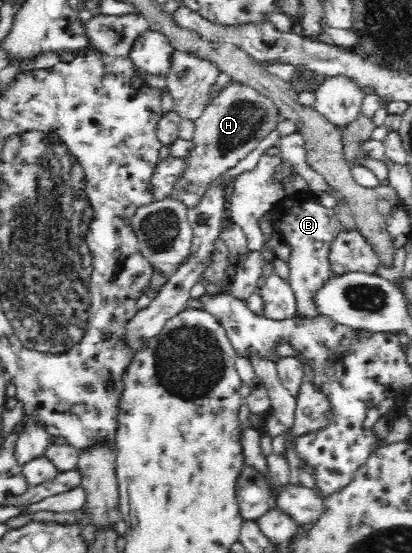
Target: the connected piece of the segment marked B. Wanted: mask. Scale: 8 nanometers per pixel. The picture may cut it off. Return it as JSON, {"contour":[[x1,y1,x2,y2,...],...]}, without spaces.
{"contour":[[295,199,291,207,285,203,277,203,268,211,274,235,285,241,290,247,290,257,287,261,290,274,288,284,293,289,297,300,297,314,302,317,315,317,317,308,313,304,313,295,329,279,333,273,330,264,330,249,332,243,345,230,333,208,325,207,319,201,311,199]]}

